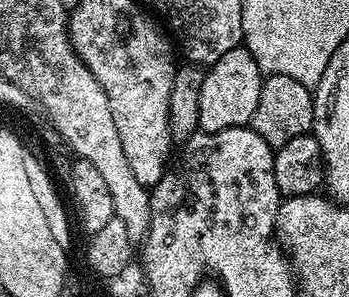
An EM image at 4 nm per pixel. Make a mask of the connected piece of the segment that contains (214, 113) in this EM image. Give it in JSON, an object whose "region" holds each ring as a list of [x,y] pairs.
{"region":[[[239,47],[220,55],[216,63],[206,69],[204,87],[200,87],[200,119],[198,127],[201,132],[215,133],[241,125],[249,126],[260,99],[260,87],[264,74],[258,69],[256,59],[245,47]]]}

